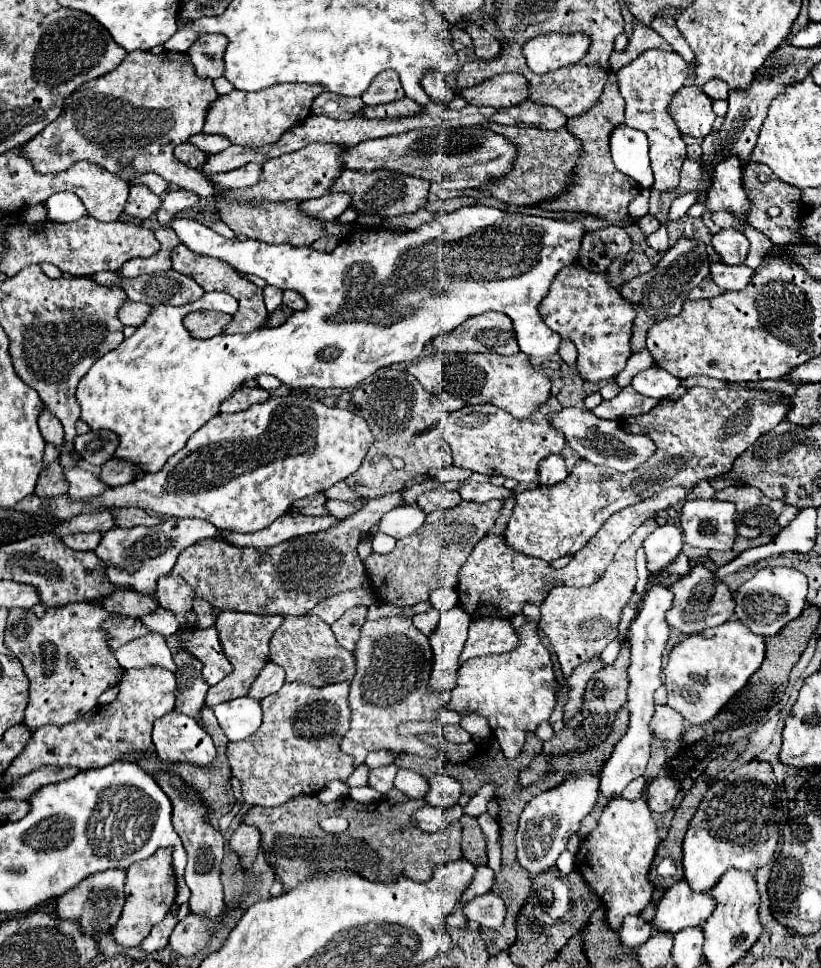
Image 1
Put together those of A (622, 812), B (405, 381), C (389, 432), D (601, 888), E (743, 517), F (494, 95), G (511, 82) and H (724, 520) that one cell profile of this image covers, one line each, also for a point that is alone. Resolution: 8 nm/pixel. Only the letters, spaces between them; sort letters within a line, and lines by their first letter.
A D
B C
E
F G
H

